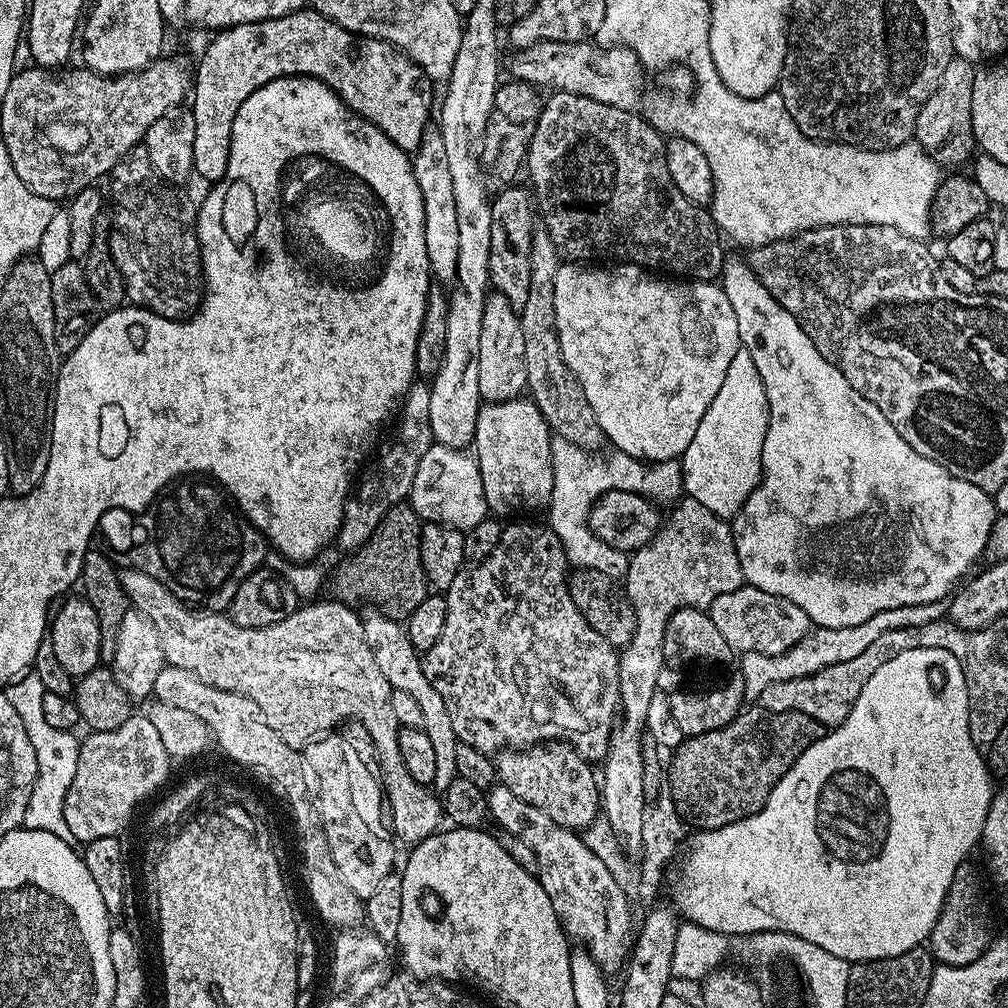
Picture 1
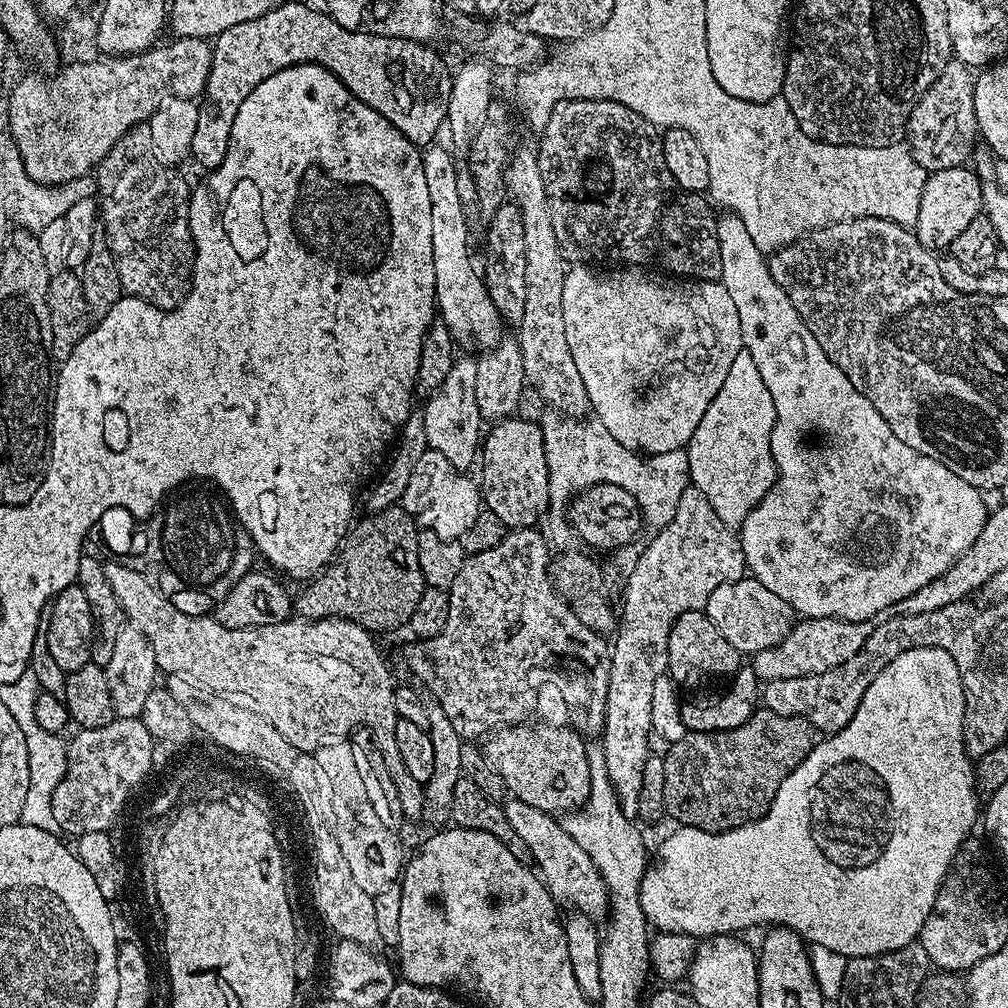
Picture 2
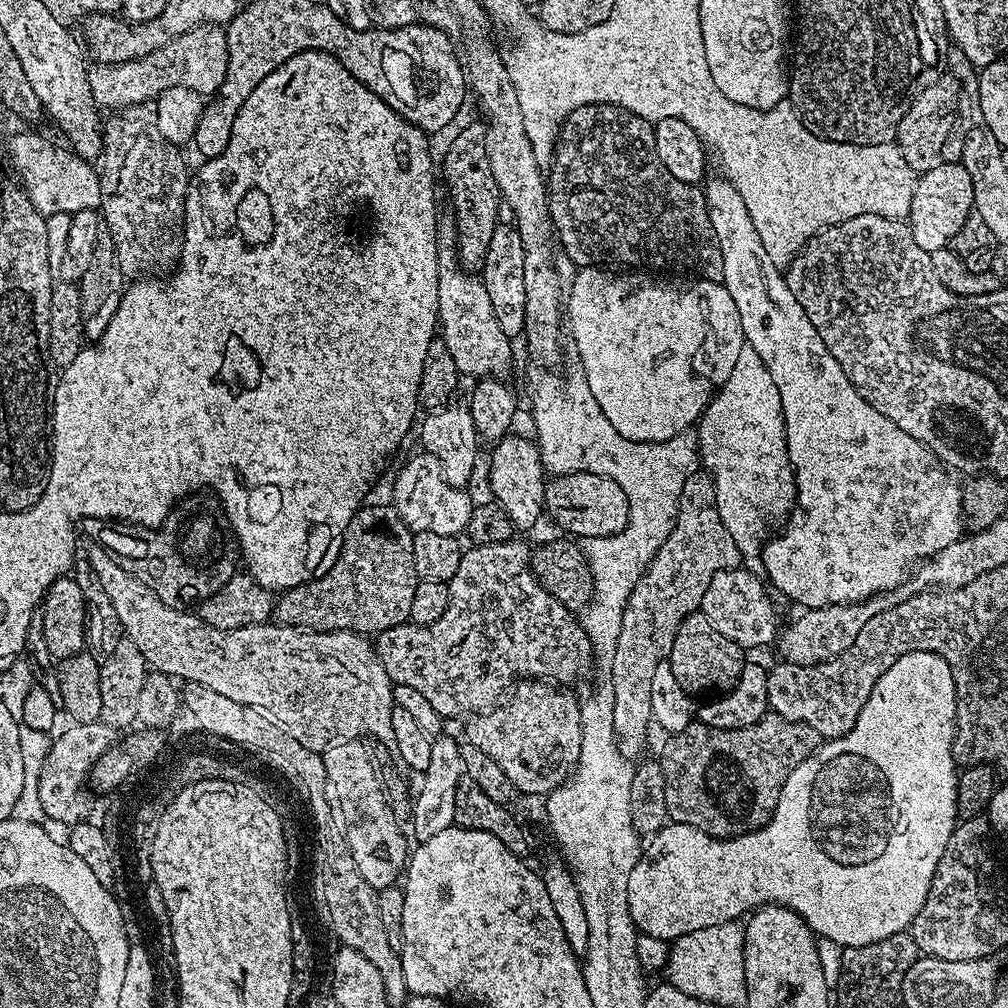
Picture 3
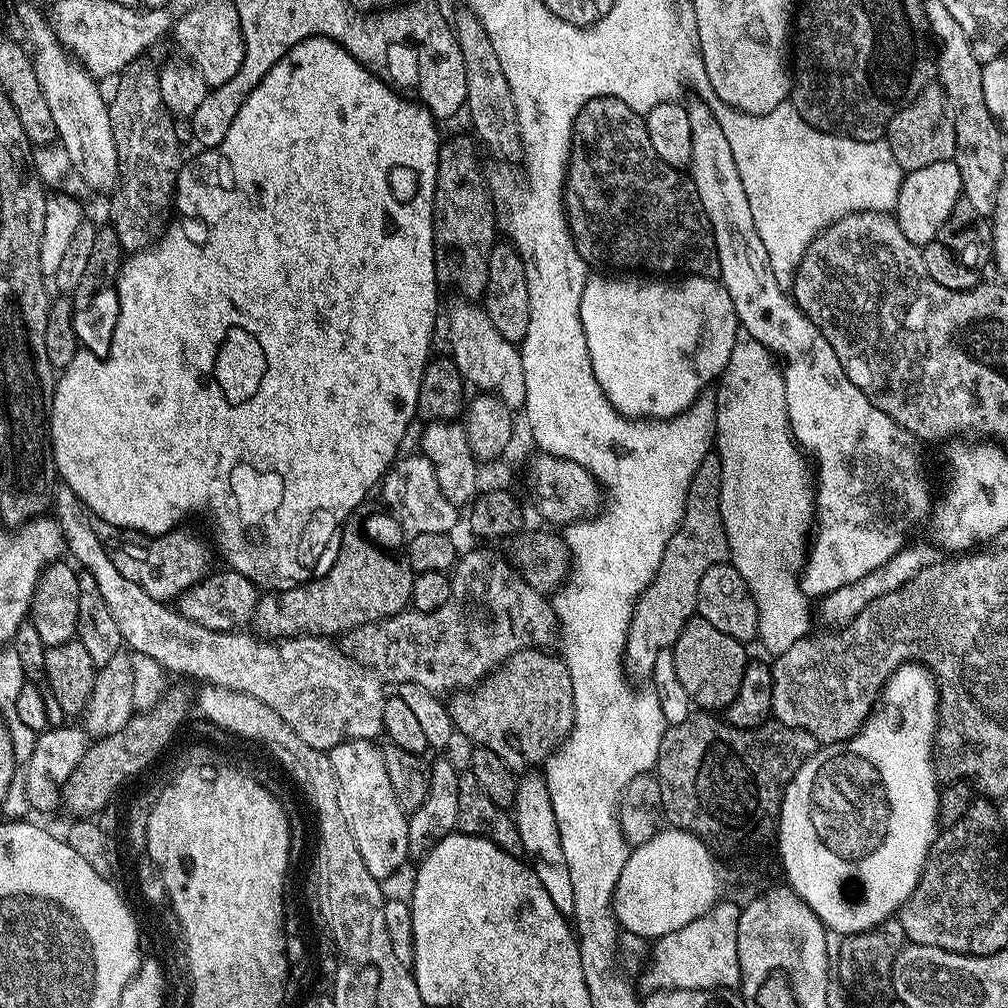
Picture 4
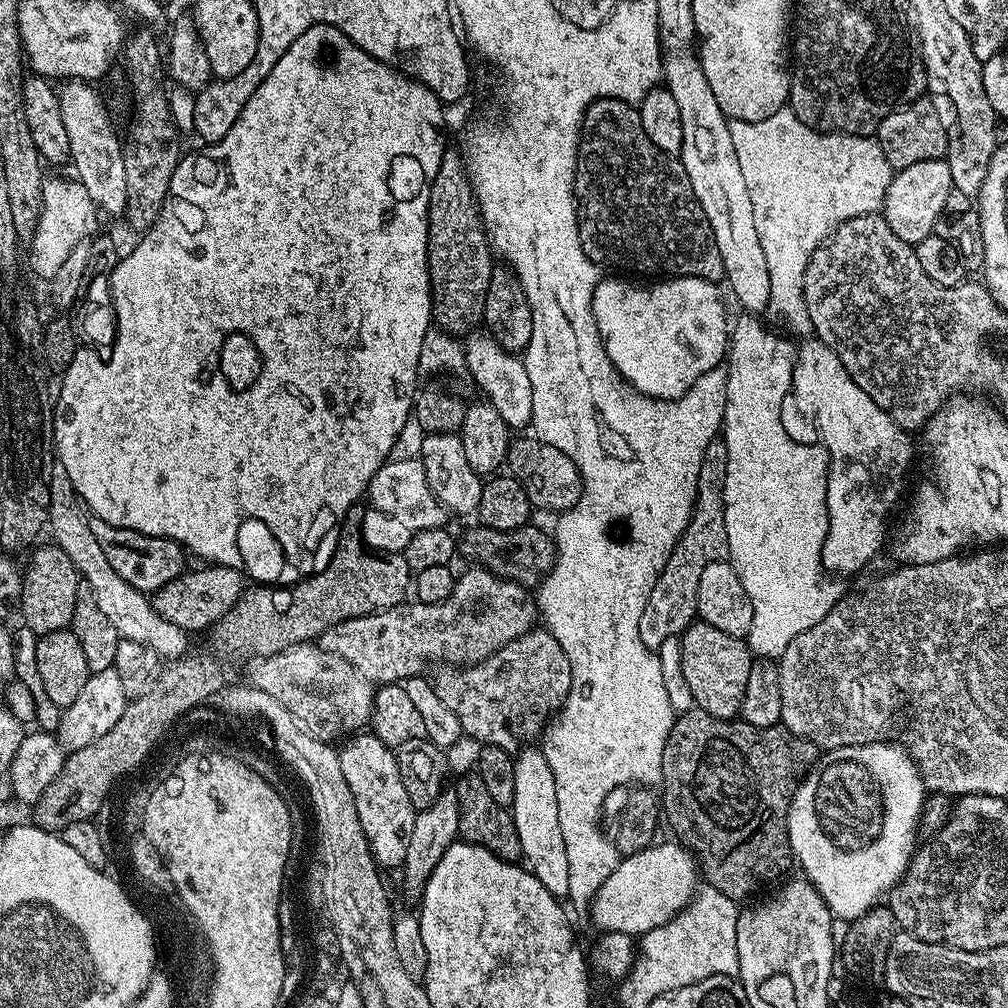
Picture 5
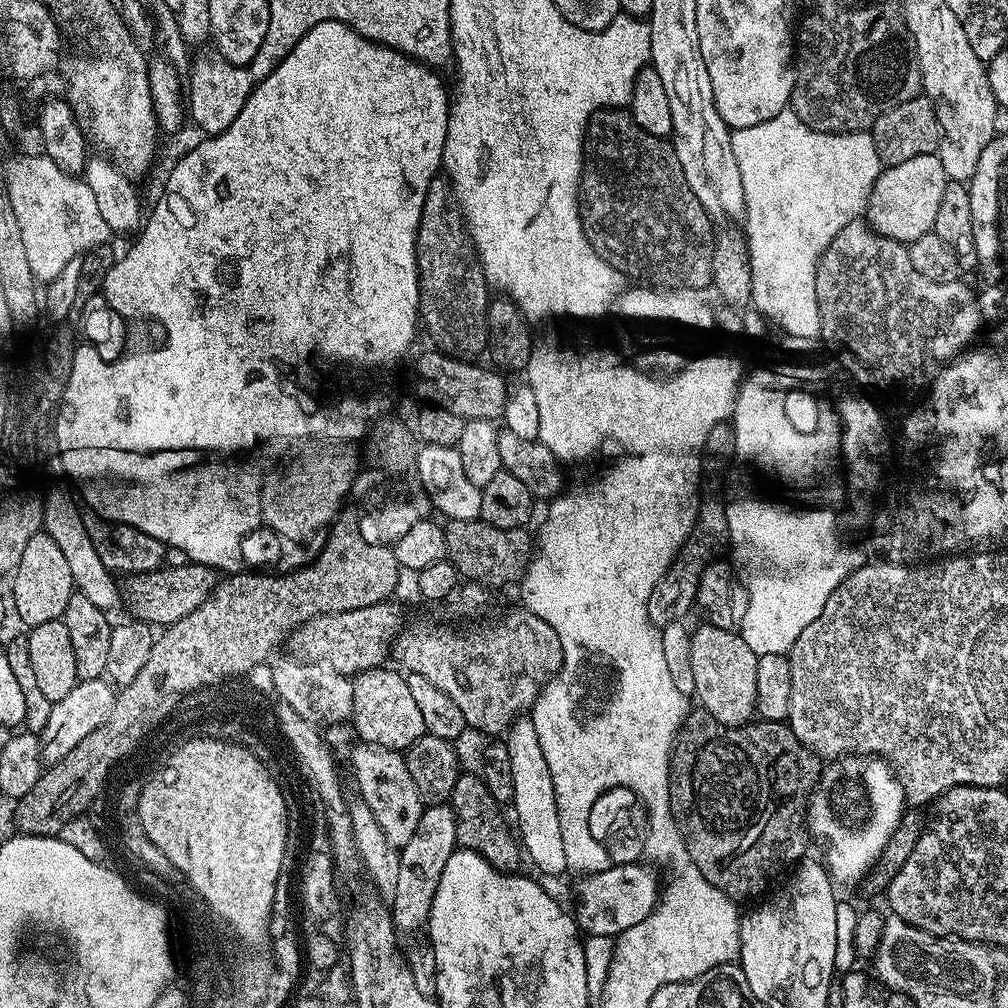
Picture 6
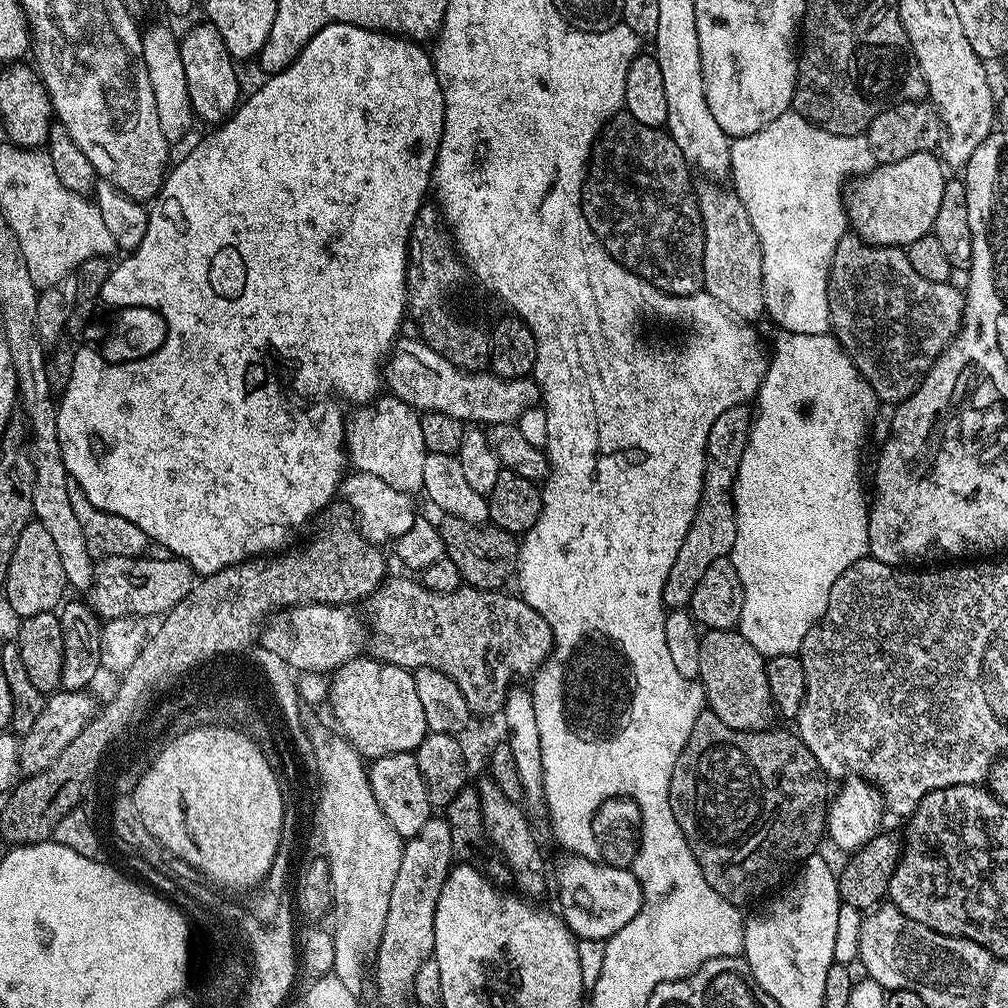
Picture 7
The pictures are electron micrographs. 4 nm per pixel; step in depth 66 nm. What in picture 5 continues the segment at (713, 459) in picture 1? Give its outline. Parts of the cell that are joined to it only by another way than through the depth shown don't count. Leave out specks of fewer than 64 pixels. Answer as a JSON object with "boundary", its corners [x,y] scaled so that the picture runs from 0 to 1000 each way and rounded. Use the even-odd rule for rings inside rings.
{"boundary":[[[734,312],[730,319],[725,322],[722,335],[720,352],[720,399],[718,405],[718,419],[716,424],[716,437],[718,433],[718,452],[722,457],[716,461],[718,469],[718,517],[720,518],[720,534],[722,535],[722,551],[727,565],[732,569],[736,577],[736,585],[744,593],[746,602],[744,625],[740,632],[740,638],[749,652],[755,654],[773,654],[784,637],[798,628],[805,621],[810,621],[830,598],[831,590],[821,579],[813,579],[813,569],[817,567],[814,558],[815,542],[821,529],[821,503],[819,502],[819,486],[821,485],[821,461],[820,451],[809,439],[793,439],[786,435],[778,423],[776,411],[778,409],[778,396],[783,396],[786,388],[786,372],[790,362],[791,342],[785,341],[778,333],[769,333],[760,325],[749,313]]]}

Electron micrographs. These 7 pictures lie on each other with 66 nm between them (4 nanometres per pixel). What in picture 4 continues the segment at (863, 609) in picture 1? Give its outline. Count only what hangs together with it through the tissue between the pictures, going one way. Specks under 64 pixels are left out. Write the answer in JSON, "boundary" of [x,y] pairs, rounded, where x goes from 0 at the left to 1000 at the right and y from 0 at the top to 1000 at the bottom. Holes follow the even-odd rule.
{"boundary":[[[684,102],[682,108],[683,116],[685,117],[685,137],[687,138],[685,178],[687,184],[690,187],[692,196],[696,200],[696,208],[700,208],[700,216],[704,216],[704,224],[708,228],[708,236],[712,244],[712,260],[714,261],[713,277],[724,292],[724,298],[728,302],[728,308],[733,317],[733,324],[741,332],[747,333],[752,339],[756,339],[756,343],[763,345],[766,352],[771,354],[773,360],[776,362],[780,407],[782,408],[782,424],[791,441],[803,453],[806,451],[810,455],[810,464],[808,460],[808,491],[810,494],[808,531],[805,533],[804,543],[800,548],[800,559],[797,561],[792,574],[794,576],[794,584],[797,585],[799,591],[803,593],[816,593],[822,591],[827,585],[835,585],[835,581],[843,581],[845,577],[851,577],[853,573],[859,573],[861,569],[867,565],[871,565],[883,554],[887,554],[887,550],[891,550],[891,546],[898,544],[902,539],[901,531],[916,516],[918,519],[922,515],[927,503],[927,491],[925,492],[925,484],[921,481],[921,472],[917,469],[917,452],[913,449],[915,440],[908,433],[902,431],[898,425],[888,421],[879,411],[875,411],[875,407],[871,407],[871,403],[867,403],[863,399],[863,395],[859,395],[859,391],[855,391],[851,387],[851,383],[847,383],[847,379],[843,379],[843,375],[837,370],[834,360],[831,359],[830,352],[824,347],[822,339],[819,339],[815,327],[812,327],[812,323],[808,323],[808,319],[804,319],[802,313],[791,304],[789,297],[775,284],[772,284],[771,277],[768,276],[768,271],[764,266],[764,256],[761,255],[760,244],[756,244],[756,236],[752,236],[752,228],[748,224],[748,212],[744,212],[744,200],[740,200],[740,188],[736,188],[736,179],[732,177],[732,167],[728,165],[728,155],[724,153],[724,143],[720,141],[720,133],[716,133],[716,127],[712,125],[712,121],[707,117],[705,110],[701,106],[697,107],[694,103]]]}

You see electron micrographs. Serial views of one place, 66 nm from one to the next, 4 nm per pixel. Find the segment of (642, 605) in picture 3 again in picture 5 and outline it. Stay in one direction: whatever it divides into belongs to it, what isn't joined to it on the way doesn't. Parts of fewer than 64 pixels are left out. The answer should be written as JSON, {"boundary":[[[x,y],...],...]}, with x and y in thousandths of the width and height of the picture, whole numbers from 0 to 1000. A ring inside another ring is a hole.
{"boundary":[[[695,466],[690,479],[690,502],[681,526],[675,531],[675,537],[669,542],[649,585],[645,585],[641,605],[633,617],[633,629],[641,642],[654,645],[657,637],[675,628],[691,614],[690,594],[692,593],[692,573],[704,558],[712,558],[722,551],[720,518],[718,517],[718,469]]]}

